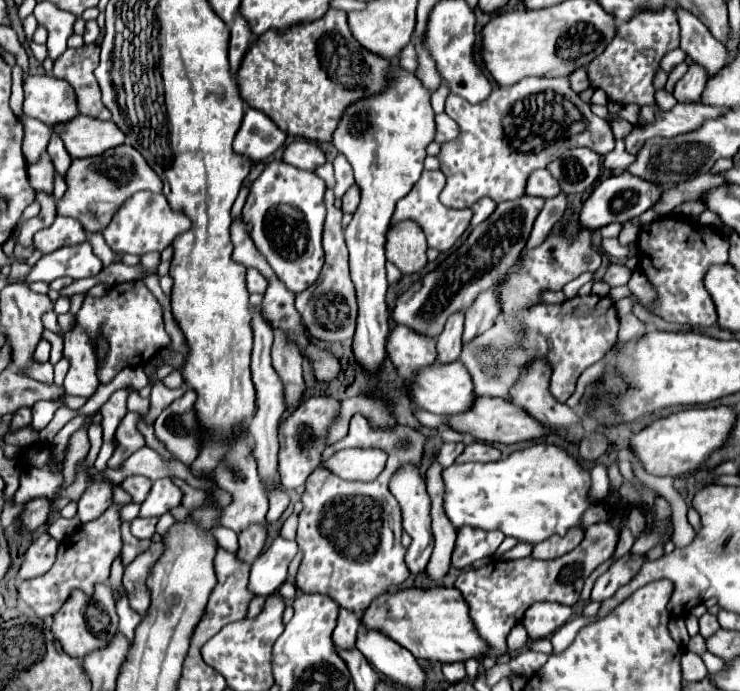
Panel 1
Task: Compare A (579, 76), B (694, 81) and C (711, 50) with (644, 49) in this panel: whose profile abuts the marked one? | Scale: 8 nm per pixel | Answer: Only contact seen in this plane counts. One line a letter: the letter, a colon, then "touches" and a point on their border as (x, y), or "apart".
A: touches (589, 77)
B: apart
C: touches (678, 26)

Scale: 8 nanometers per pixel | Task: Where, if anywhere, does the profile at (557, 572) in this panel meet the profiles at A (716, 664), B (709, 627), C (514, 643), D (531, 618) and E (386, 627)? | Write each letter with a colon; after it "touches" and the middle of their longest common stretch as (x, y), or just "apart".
A: apart
B: apart
C: touches (508, 635)
D: touches (545, 601)
E: touches (471, 620)

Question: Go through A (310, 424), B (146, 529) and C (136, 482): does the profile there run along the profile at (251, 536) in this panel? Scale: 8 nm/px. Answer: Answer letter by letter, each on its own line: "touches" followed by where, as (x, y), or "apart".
A: apart
B: apart
C: apart

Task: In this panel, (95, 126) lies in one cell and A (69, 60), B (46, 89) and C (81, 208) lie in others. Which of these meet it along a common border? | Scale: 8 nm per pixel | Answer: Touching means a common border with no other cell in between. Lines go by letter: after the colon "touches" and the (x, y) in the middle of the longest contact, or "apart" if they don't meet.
A: touches (94, 117)
B: touches (66, 121)
C: touches (99, 154)

